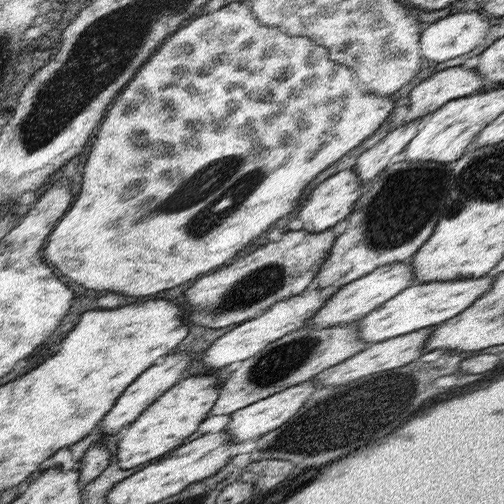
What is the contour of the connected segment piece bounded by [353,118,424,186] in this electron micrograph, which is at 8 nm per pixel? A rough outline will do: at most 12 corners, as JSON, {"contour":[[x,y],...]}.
{"contour":[[405,122],[359,154],[354,170],[367,186],[424,127]]}

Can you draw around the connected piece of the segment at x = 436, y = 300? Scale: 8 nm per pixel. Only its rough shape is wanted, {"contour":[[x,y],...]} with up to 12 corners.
{"contour":[[414,283],[357,322],[370,344],[446,322],[492,288]]}

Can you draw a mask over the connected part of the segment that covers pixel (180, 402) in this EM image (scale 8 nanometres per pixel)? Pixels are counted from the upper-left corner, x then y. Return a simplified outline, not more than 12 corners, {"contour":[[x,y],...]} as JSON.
{"contour":[[218,378],[178,381],[122,432],[128,470],[184,445],[219,395]]}

